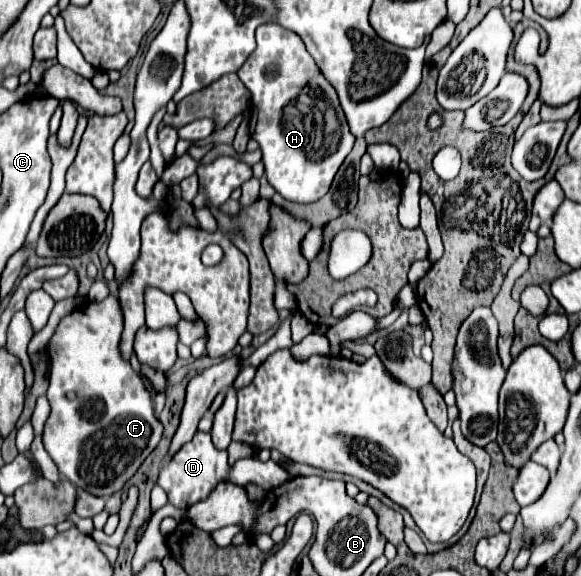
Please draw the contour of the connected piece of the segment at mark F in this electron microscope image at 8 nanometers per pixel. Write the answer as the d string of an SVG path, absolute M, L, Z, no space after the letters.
M108 295L100 303L86 303L66 315L48 343L52 371L46 397L52 409L44 423L42 443L56 463L58 471L72 485L98 497L110 497L114 491L120 491L124 483L138 471L142 461L154 451L162 437L162 425L154 417L150 393L146 391L142 379L134 373L130 363L122 361L120 357L118 343L122 325L124 315L120 301Z

